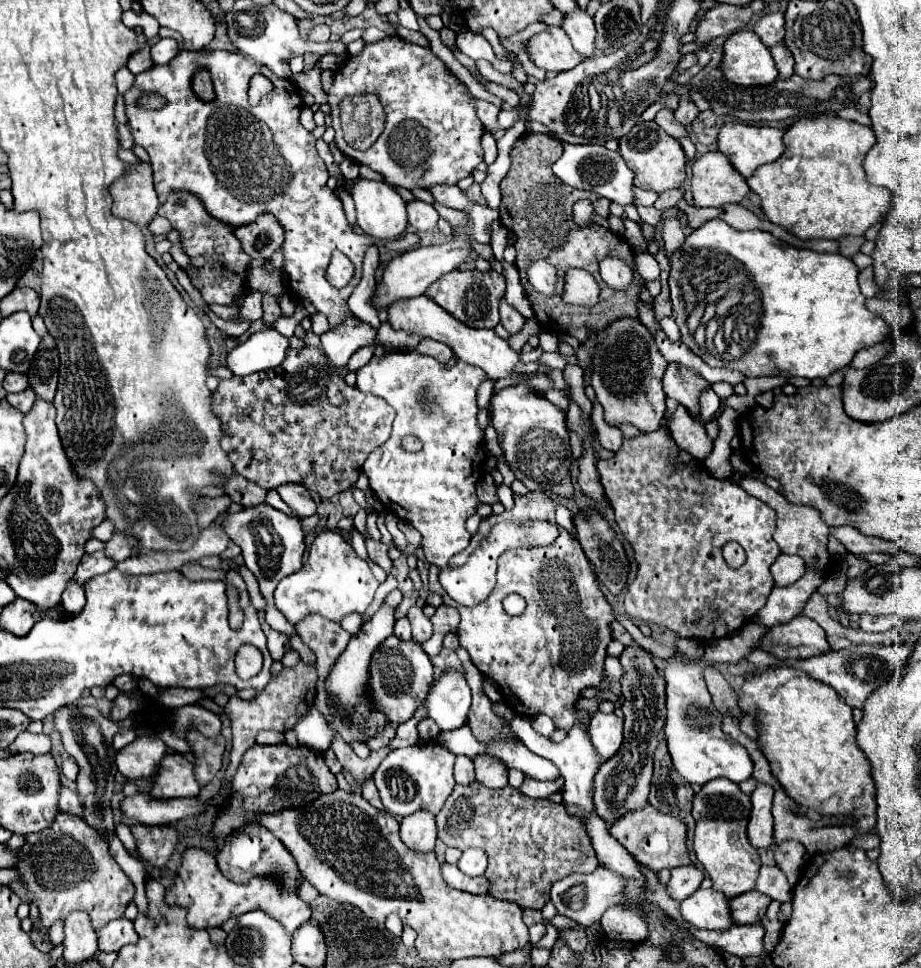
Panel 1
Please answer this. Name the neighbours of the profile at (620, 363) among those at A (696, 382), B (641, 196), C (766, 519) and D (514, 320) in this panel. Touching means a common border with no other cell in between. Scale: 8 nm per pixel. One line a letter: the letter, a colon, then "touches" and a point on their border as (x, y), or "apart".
A: touches (662, 382)
B: apart
C: touches (654, 430)
D: apart

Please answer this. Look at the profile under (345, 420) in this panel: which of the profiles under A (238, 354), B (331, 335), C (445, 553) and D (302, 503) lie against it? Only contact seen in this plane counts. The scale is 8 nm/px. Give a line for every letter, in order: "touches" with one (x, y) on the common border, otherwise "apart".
A: touches (264, 370)
B: touches (328, 359)
C: touches (392, 422)
D: touches (297, 484)

